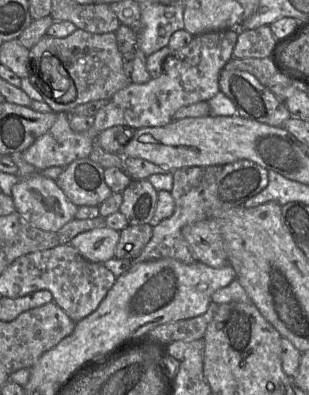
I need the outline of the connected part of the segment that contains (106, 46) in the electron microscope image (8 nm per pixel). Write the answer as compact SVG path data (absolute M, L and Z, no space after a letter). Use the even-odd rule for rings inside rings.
M77 28L72 34L64 38L46 35L29 50L31 64L35 63L34 73L29 76L30 83L55 113L71 115L71 111L81 104L95 100L110 100L114 94L132 83L131 78L124 71L123 56L118 49L115 33L93 34ZM46 55L57 57L74 81L77 96L73 101L67 104L57 103L48 97L45 90L37 83L37 77L34 74L36 74L41 59Z

